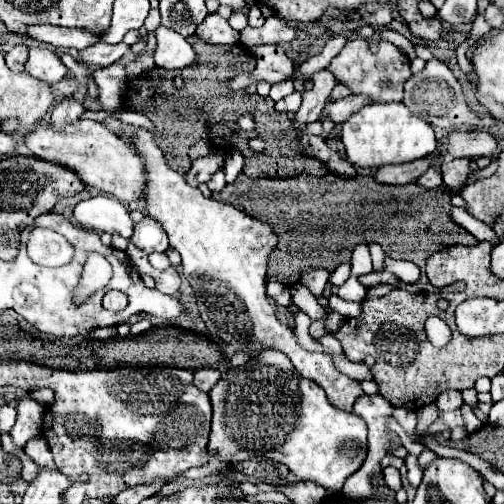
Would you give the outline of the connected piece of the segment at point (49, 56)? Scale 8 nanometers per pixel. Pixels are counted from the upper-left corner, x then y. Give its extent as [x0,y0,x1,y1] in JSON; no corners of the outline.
[25,47,67,85]

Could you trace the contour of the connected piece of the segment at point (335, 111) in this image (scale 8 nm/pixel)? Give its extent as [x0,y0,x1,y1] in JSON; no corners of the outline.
[323,95,373,123]

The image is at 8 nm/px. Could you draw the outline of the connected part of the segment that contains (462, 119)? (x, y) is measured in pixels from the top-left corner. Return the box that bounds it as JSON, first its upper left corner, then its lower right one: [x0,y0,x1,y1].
[403,59,497,129]

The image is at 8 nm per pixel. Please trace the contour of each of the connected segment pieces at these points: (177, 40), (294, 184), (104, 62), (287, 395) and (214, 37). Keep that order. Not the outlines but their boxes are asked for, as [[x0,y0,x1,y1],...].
[[153,25,197,69],[213,173,479,300],[77,43,129,71],[207,351,367,491],[197,13,239,45]]

